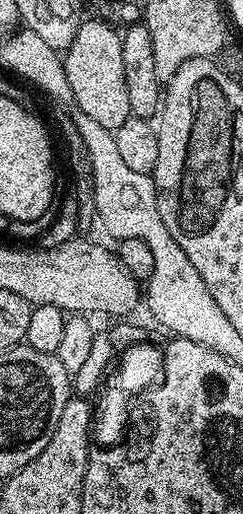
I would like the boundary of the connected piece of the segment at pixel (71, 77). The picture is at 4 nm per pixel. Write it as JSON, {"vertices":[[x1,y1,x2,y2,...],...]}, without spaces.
{"vertices":[[84,19,74,35,74,43,63,54,66,79,70,83,72,101,81,113,90,115,94,123,116,130,132,116,130,98,126,96,126,74,122,71,121,34,104,21]]}

